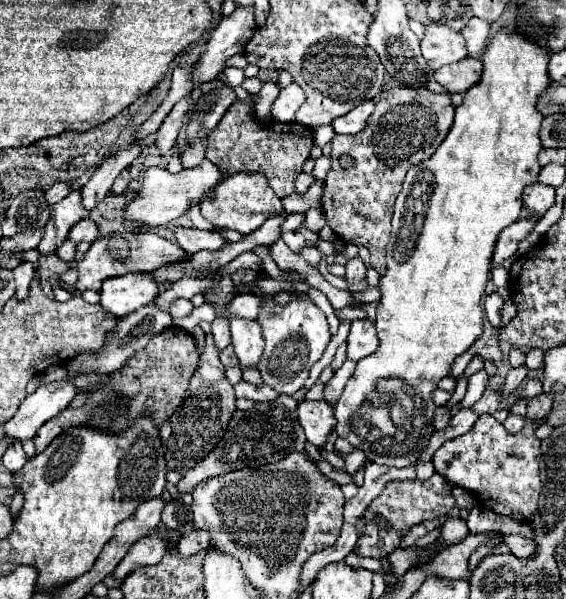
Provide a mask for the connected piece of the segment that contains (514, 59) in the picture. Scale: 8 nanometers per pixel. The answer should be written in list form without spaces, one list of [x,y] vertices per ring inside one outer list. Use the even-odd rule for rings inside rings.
[[[498,31],[496,37],[492,39],[492,43],[486,47],[484,55],[482,55],[482,63],[484,63],[484,73],[480,83],[476,83],[474,87],[470,87],[464,93],[464,103],[456,109],[456,117],[454,117],[454,125],[450,129],[450,133],[446,135],[446,139],[442,141],[442,145],[438,147],[438,151],[424,163],[414,165],[408,169],[406,179],[402,183],[402,191],[396,199],[394,205],[394,217],[392,217],[392,237],[390,243],[386,247],[386,261],[388,261],[388,271],[386,275],[380,277],[380,291],[382,291],[382,299],[380,305],[376,309],[376,329],[378,329],[378,337],[380,337],[380,345],[378,351],[374,355],[368,355],[366,359],[358,361],[356,373],[348,379],[348,385],[344,387],[338,403],[334,405],[334,413],[338,419],[336,425],[336,435],[344,437],[350,441],[350,445],[354,449],[364,451],[366,461],[370,463],[378,463],[378,465],[390,465],[390,467],[410,467],[414,465],[422,451],[426,451],[428,441],[434,433],[434,401],[432,401],[432,393],[438,385],[438,381],[442,377],[450,375],[452,363],[456,357],[460,357],[462,353],[466,353],[472,343],[476,339],[482,337],[482,325],[484,325],[484,313],[482,313],[482,295],[490,277],[490,261],[492,261],[492,253],[494,253],[494,245],[498,241],[498,235],[502,233],[502,229],[506,229],[508,225],[512,225],[514,221],[518,221],[520,209],[522,209],[522,189],[528,183],[534,183],[538,173],[540,173],[540,163],[538,163],[538,153],[542,149],[540,145],[540,123],[542,123],[542,115],[536,111],[536,99],[540,97],[542,91],[546,91],[550,79],[548,79],[548,57],[550,53],[546,49],[540,49],[534,41],[526,41],[526,37],[518,35],[516,31]],[[392,413],[398,413],[398,421],[392,419]]]

